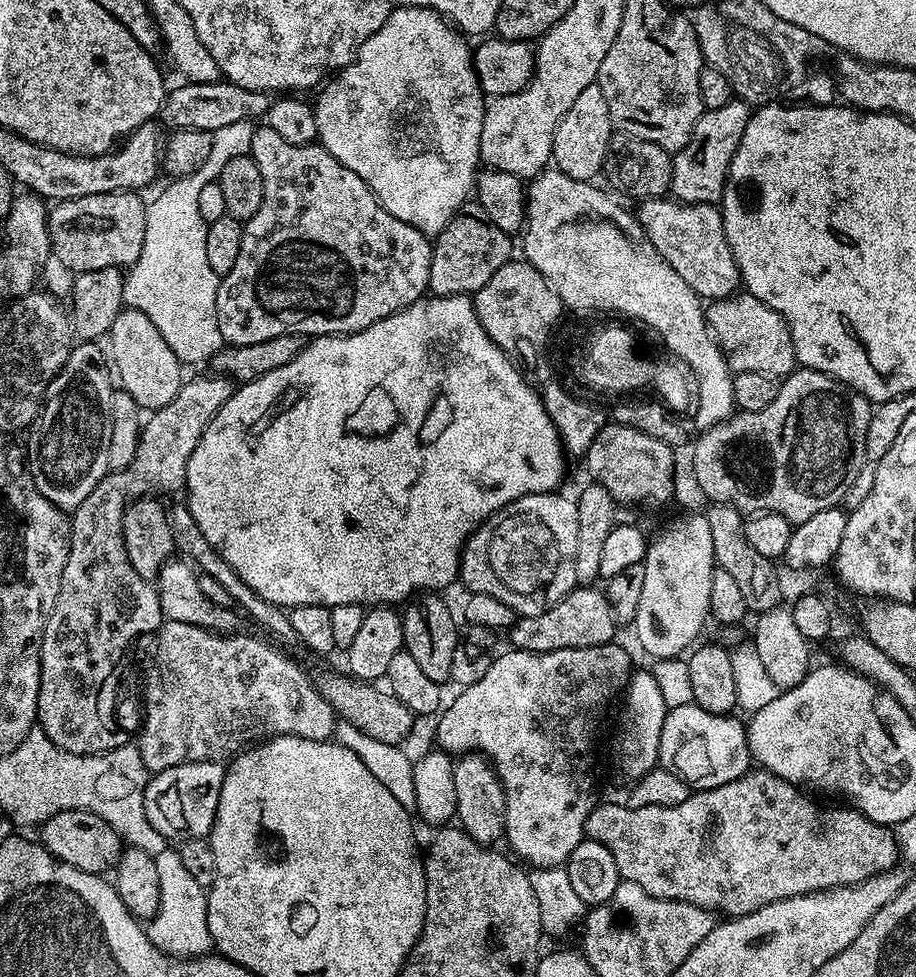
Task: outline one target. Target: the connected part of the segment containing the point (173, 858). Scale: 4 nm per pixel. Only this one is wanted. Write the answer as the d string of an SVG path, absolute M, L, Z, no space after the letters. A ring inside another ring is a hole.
M169 850L158 858L162 898L160 912L147 925L148 936L154 946L161 948L168 956L191 958L207 956L213 951L208 925L208 897L206 890L194 882L194 877L186 870L179 851Z

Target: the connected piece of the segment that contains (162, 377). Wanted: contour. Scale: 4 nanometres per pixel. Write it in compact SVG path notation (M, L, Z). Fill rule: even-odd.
M121 308L118 318L114 318L114 326L108 331L106 340L107 343L112 343L110 364L118 377L119 387L132 396L141 410L164 408L168 402L174 402L186 379L186 368L147 314L137 308Z

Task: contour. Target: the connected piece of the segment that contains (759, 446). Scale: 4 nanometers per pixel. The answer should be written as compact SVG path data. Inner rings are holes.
M797 367L796 371L780 380L778 398L774 398L774 402L770 402L770 406L757 412L737 411L735 414L729 415L728 419L718 421L713 428L703 429L699 433L701 436L697 438L696 445L692 448L692 472L696 475L696 484L709 496L707 498L709 501L718 504L732 504L741 514L773 512L782 514L782 518L786 518L794 526L806 522L806 518L814 518L814 514L822 514L822 510L837 507L843 501L846 490L850 490L850 486L854 486L854 478L858 478L858 470L864 465L866 430L870 426L873 411L873 405L865 396L853 392L839 380L822 374L818 370Z

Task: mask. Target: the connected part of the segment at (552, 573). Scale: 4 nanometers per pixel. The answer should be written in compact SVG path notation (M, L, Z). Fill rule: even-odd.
M559 491L543 492L542 494L531 492L528 496L523 496L512 504L508 504L501 512L494 513L491 518L484 521L464 546L464 554L460 557L459 583L461 585L464 583L468 587L469 593L490 594L494 598L506 602L506 606L510 606L520 616L537 616L547 608L553 608L559 600L564 599L573 588L577 587L576 575L574 574L574 554L578 554L578 506L571 495L569 497L560 495Z

